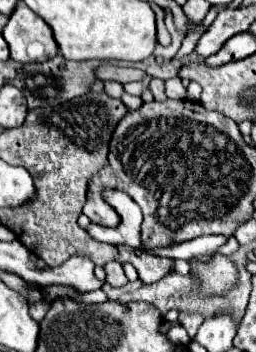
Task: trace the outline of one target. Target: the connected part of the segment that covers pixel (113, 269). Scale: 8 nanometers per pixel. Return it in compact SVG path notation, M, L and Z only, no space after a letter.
M112 261L112 263L106 263L104 265L104 271L106 271L106 281L112 285L112 287L124 287L128 283L126 275L124 275L124 269L118 261Z

